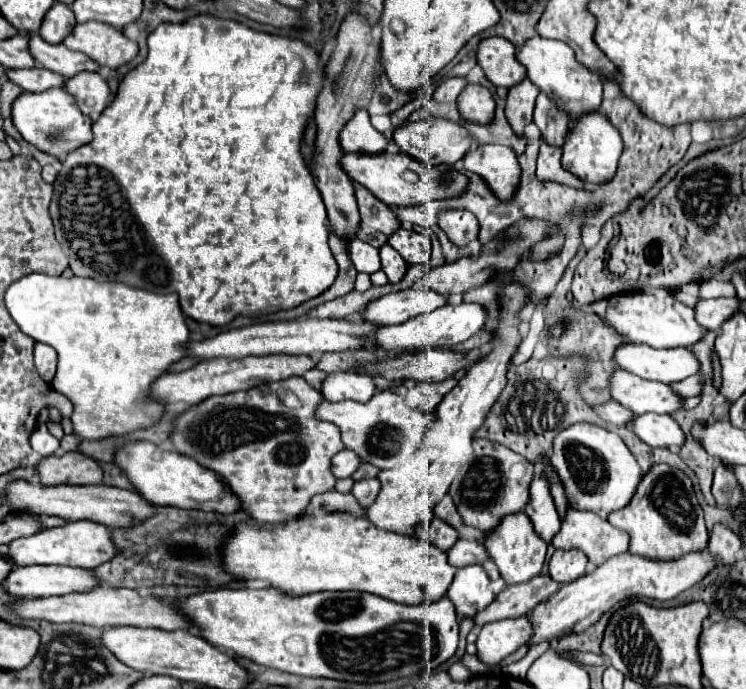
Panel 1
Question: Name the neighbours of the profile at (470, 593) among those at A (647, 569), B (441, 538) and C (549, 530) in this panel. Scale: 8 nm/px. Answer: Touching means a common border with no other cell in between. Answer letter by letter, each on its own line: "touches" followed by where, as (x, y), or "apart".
A: apart
B: apart
C: apart

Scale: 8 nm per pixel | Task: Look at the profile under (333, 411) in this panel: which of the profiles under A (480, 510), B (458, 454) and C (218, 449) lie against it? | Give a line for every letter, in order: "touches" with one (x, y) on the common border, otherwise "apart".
A: apart
B: touches (410, 451)
C: touches (329, 422)

